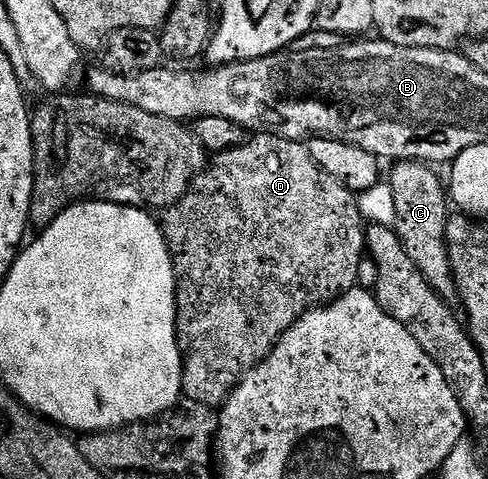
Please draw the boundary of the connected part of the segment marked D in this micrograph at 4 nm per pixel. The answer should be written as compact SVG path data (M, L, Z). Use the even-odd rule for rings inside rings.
M260 132L250 141L244 140L232 149L216 152L207 168L191 183L190 189L175 205L168 205L161 213L163 238L173 259L175 268L175 330L179 350L183 356L182 396L188 401L219 407L231 396L236 385L270 355L283 333L297 323L311 309L329 305L342 293L356 288L359 279L359 265L365 259L365 222L359 210L359 199L350 193L333 175L321 171L309 155L303 141L286 141L271 133Z

